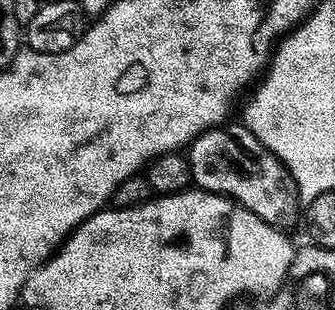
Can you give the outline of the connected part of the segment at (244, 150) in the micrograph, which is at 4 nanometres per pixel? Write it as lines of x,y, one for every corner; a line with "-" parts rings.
243,124
229,125
214,126
213,129
203,132
197,139
189,143
187,157
193,173
193,182
200,189
232,198
243,208
255,212
255,216
259,216
259,220
267,220
267,224
278,228
289,228
289,225
296,220
297,213
300,210
302,213
303,210
303,203
297,196
297,185
289,175
289,169
266,146
259,144
259,140

